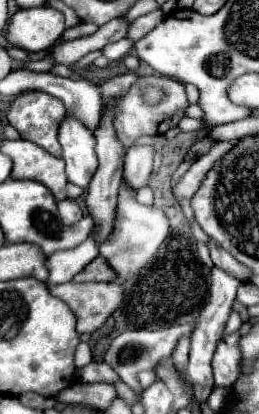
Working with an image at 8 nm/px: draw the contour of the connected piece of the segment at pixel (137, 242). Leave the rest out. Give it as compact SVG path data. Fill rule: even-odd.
M122 180L118 192L118 214L114 234L110 236L110 242L106 242L106 246L100 246L100 256L104 256L110 262L110 266L114 266L114 270L118 270L120 278L128 278L130 274L150 264L158 246L168 236L168 230L170 226L166 214L154 206L138 204L136 190L126 180Z

